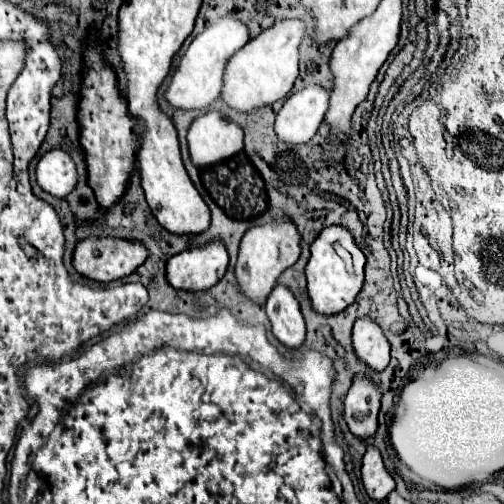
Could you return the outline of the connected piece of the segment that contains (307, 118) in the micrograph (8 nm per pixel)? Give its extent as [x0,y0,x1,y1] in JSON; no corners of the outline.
[274,85,328,145]

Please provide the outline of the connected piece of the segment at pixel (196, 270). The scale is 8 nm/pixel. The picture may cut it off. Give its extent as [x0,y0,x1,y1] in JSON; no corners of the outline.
[166,241,226,293]

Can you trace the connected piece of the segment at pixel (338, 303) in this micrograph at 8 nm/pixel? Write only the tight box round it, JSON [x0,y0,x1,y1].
[306,227,364,315]

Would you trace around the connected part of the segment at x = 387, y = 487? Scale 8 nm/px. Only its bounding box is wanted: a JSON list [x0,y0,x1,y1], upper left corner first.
[360,447,396,501]

